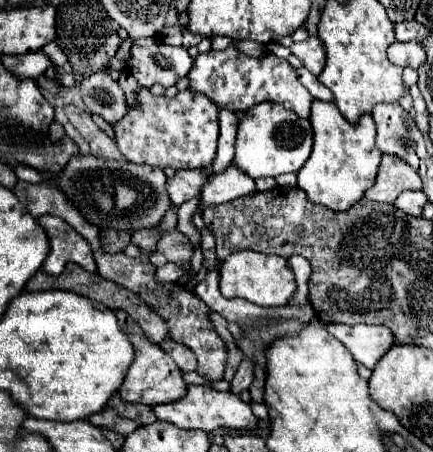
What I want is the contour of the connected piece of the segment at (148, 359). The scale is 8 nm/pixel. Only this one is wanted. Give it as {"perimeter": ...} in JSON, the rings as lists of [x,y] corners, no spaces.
{"perimeter":[[[129,318],[129,342],[135,348],[135,358],[119,388],[121,398],[127,402],[139,402],[139,404],[147,404],[147,406],[167,404],[167,402],[175,402],[175,400],[183,398],[187,384],[181,378],[181,370],[175,366],[175,362],[173,362],[173,358],[169,358],[169,354],[165,354],[157,344],[151,344],[143,336],[141,328],[131,318]]]}

